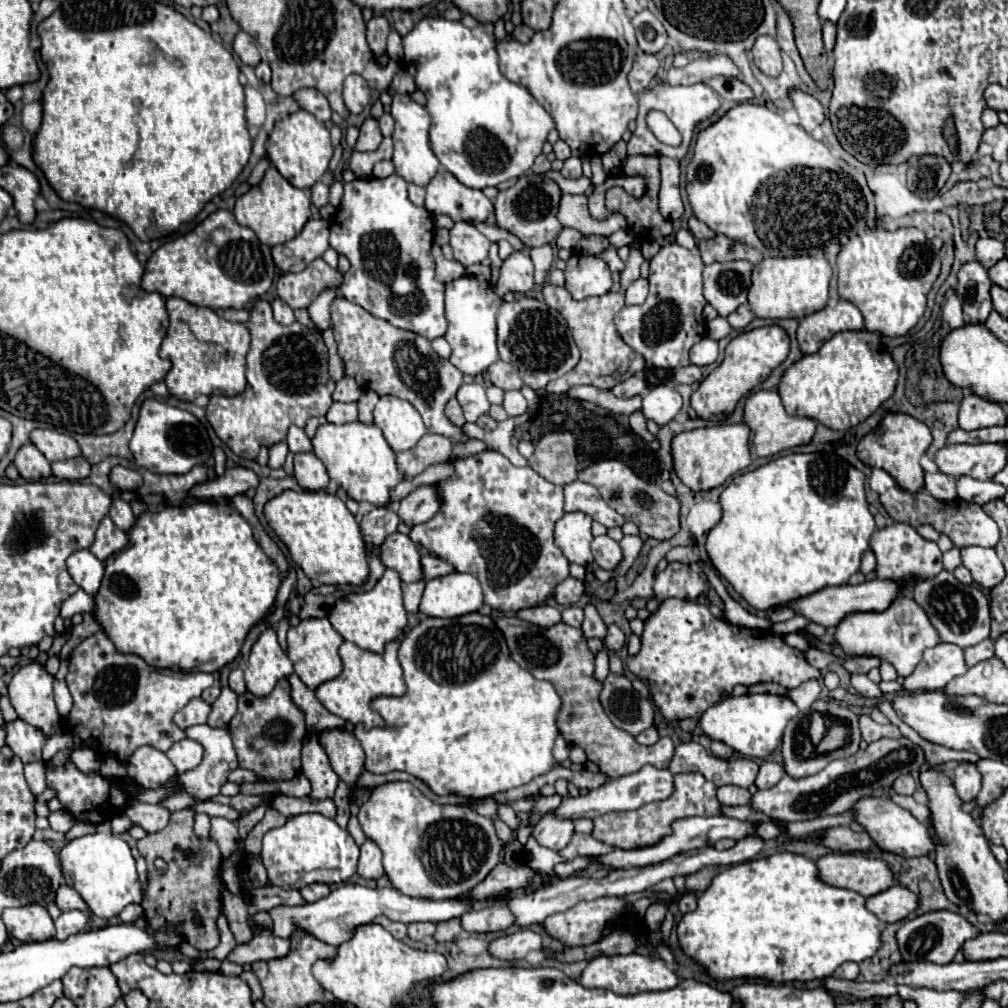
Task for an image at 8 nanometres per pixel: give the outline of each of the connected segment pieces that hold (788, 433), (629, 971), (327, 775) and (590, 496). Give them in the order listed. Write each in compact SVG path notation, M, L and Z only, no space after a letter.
M758 390L748 396L746 406L744 406L744 422L750 426L752 434L752 456L774 456L782 450L808 444L816 432L816 422L810 418L800 418L800 416L790 416L776 390Z
M632 952L626 956L598 956L598 958L590 960L582 972L580 984L584 988L612 990L614 994L638 994L638 992L646 992L646 990L670 990L678 984L678 978L676 978L674 970L670 970L664 964L664 960Z
M308 732L302 744L302 774L312 784L312 798L332 798L338 788L338 774L330 768L328 756L318 742L318 734Z
M574 480L564 486L564 512L586 512L596 522L604 524L606 528L622 526L626 520L622 514L612 510L598 494L598 490L592 484Z

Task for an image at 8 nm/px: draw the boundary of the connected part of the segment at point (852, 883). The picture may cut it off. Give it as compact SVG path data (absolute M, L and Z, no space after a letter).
M826 854L818 858L816 864L818 876L822 876L826 884L854 890L866 898L896 884L890 866L866 854Z

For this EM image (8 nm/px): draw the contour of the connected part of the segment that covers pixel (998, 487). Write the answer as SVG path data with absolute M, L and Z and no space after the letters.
M960 476L958 478L958 496L966 502L974 502L974 504L988 504L992 500L1000 500L1006 494L1006 486L992 482L992 480L974 480L970 476Z

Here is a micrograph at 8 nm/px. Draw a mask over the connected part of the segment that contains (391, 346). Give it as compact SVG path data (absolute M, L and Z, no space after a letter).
M336 296L334 302L330 304L330 316L332 316L332 330L334 330L334 340L338 344L338 356L344 362L344 374L352 376L358 380L358 386L364 390L374 390L378 396L392 394L398 398L408 400L424 418L424 424L428 432L448 436L452 442L466 442L468 436L460 426L454 426L446 416L444 416L444 396L456 396L456 390L462 386L462 372L454 368L448 360L442 360L430 346L430 340L424 336L418 336L408 330L394 328L386 320L380 320L366 312L358 304L350 304L344 296Z

